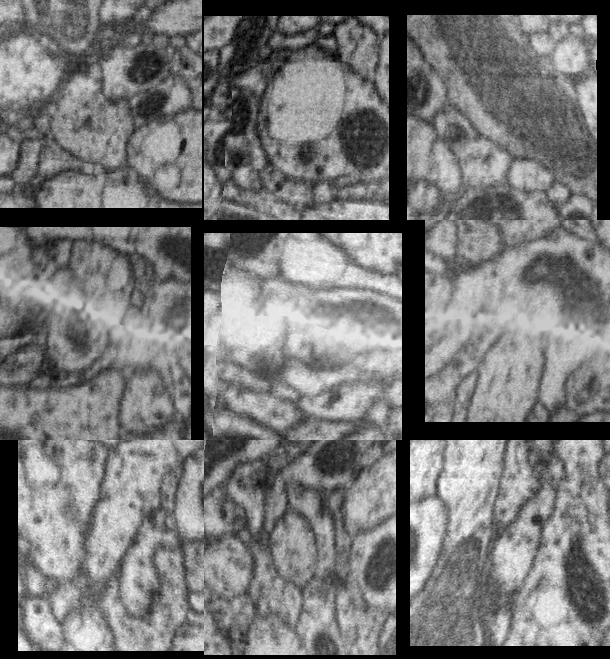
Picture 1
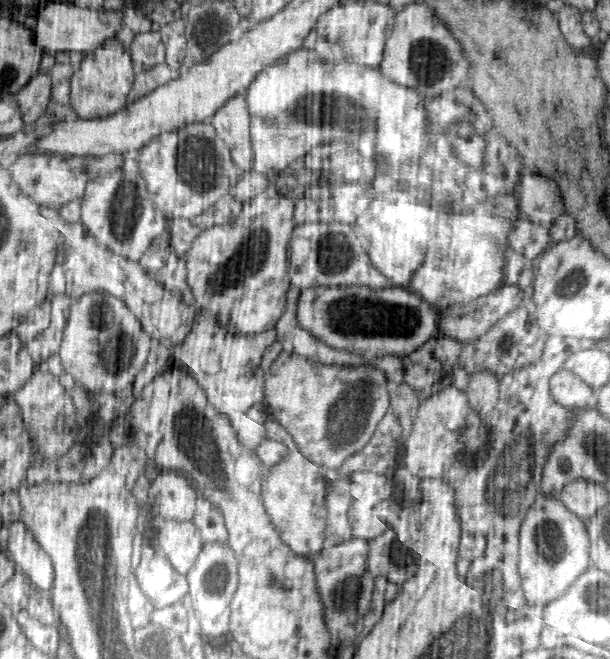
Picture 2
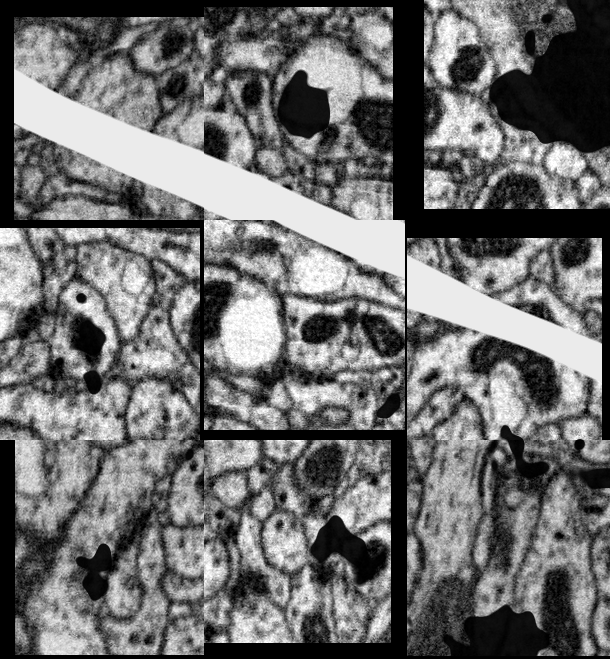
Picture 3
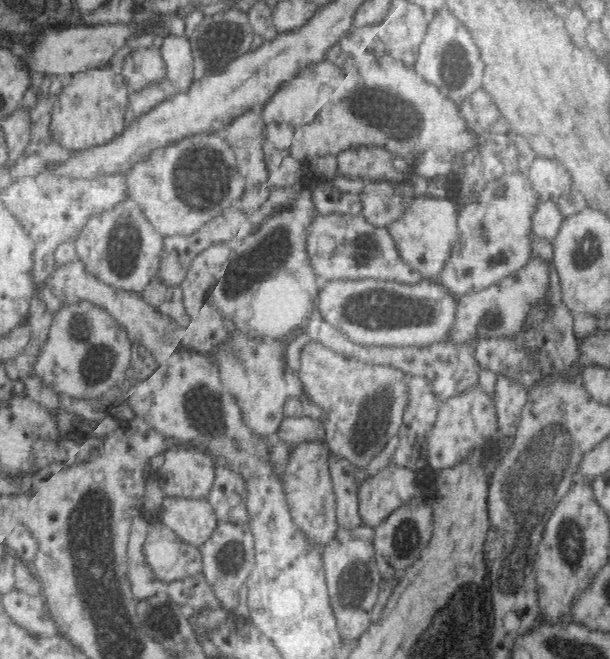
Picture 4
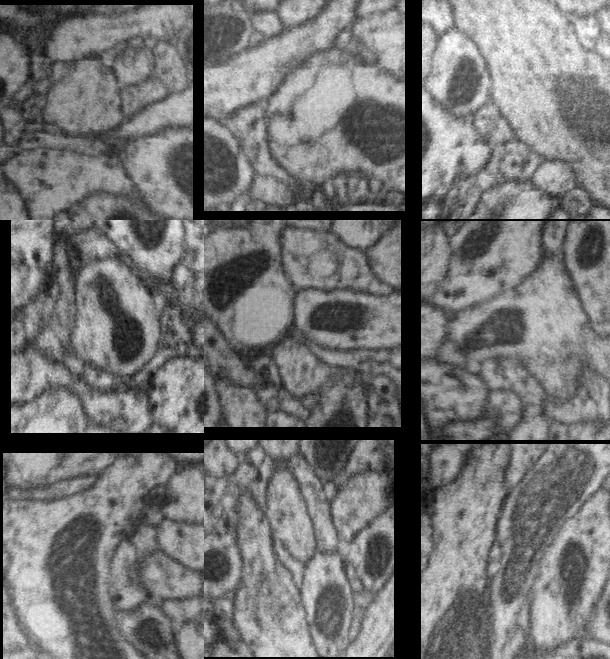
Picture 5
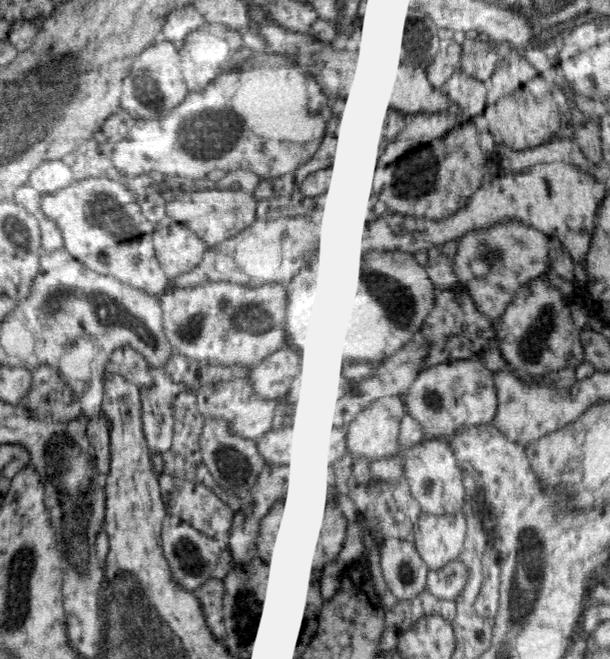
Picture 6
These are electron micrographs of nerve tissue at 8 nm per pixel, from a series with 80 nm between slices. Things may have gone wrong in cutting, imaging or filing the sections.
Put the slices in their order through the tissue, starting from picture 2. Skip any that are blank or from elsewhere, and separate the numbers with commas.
2, 4, 5, 6, 3, 1

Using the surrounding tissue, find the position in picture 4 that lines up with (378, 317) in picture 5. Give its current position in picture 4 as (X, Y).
(409, 309)

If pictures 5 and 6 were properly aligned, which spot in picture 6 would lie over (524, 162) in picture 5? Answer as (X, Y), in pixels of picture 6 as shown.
(82, 161)

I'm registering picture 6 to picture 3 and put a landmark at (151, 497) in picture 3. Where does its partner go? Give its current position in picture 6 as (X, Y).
(476, 489)

